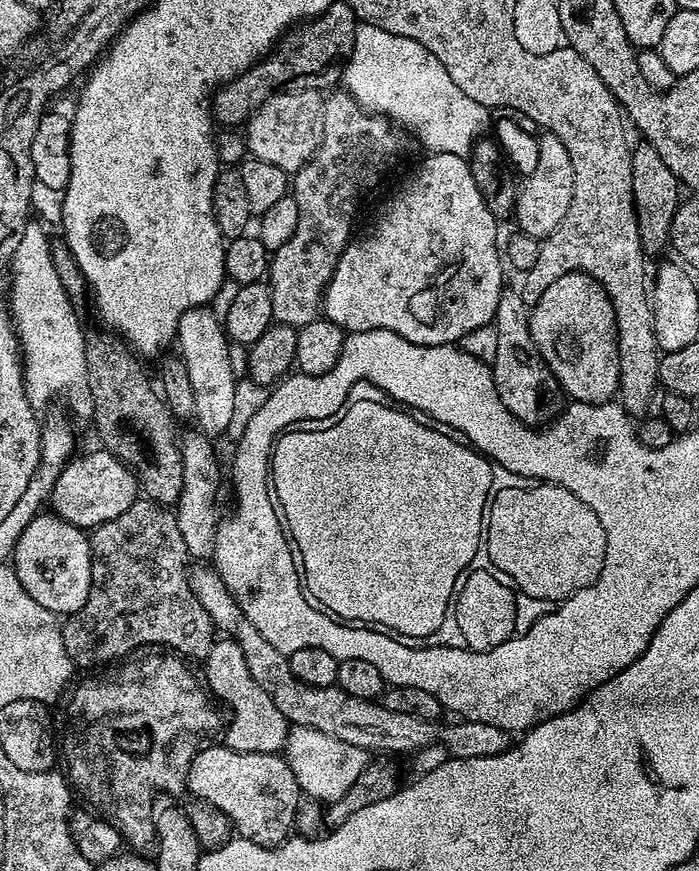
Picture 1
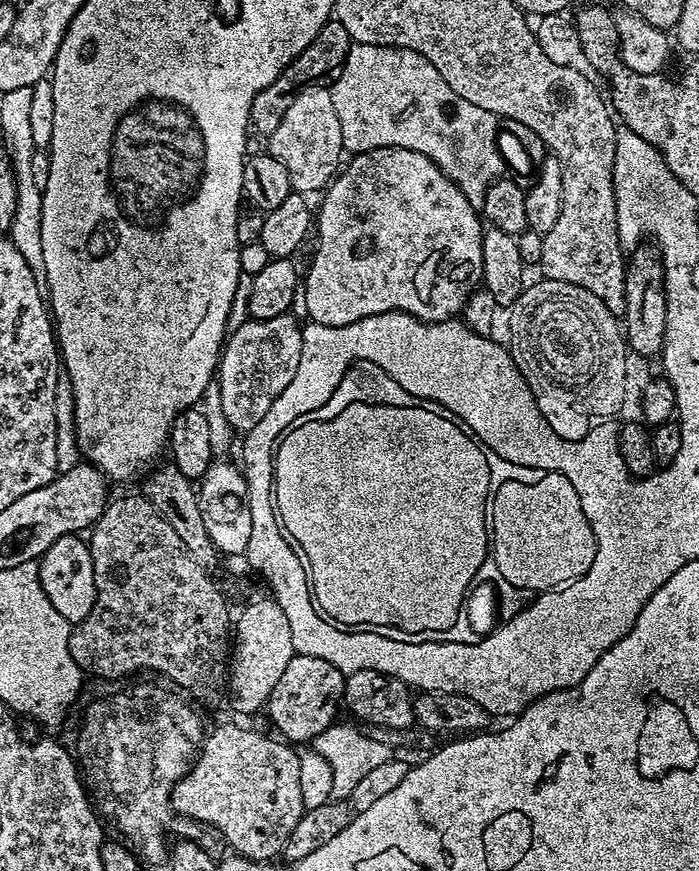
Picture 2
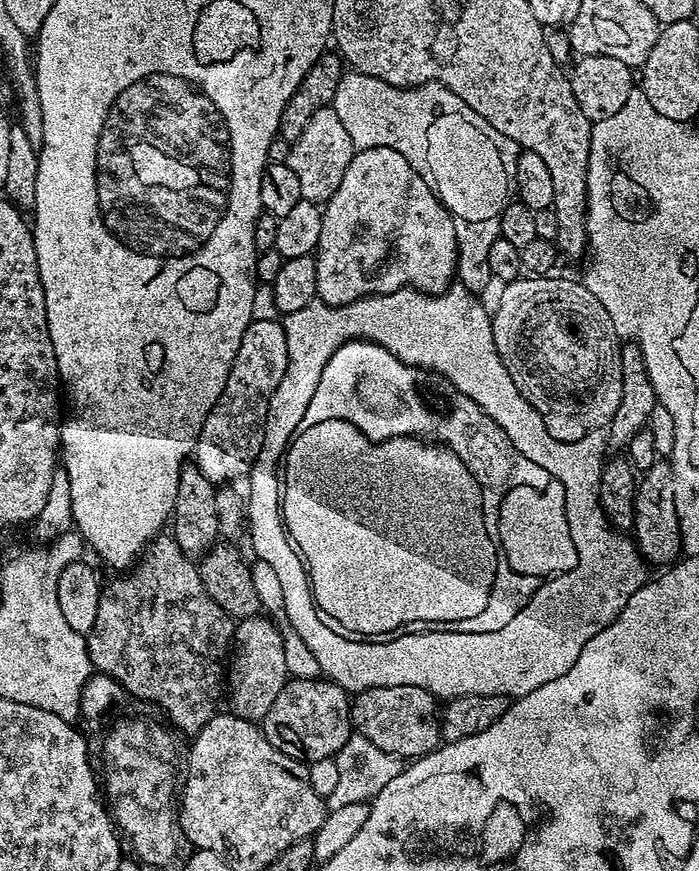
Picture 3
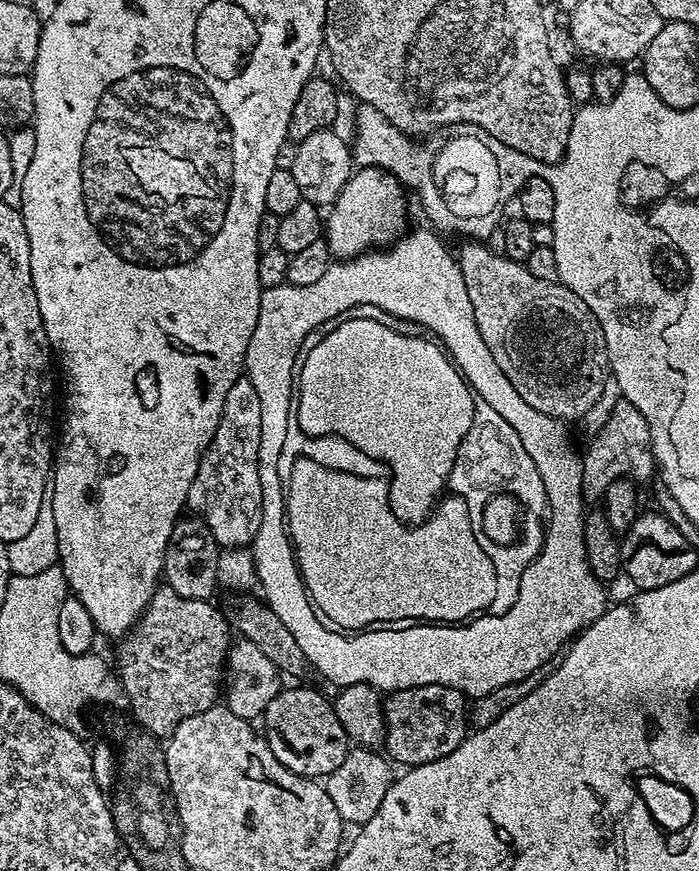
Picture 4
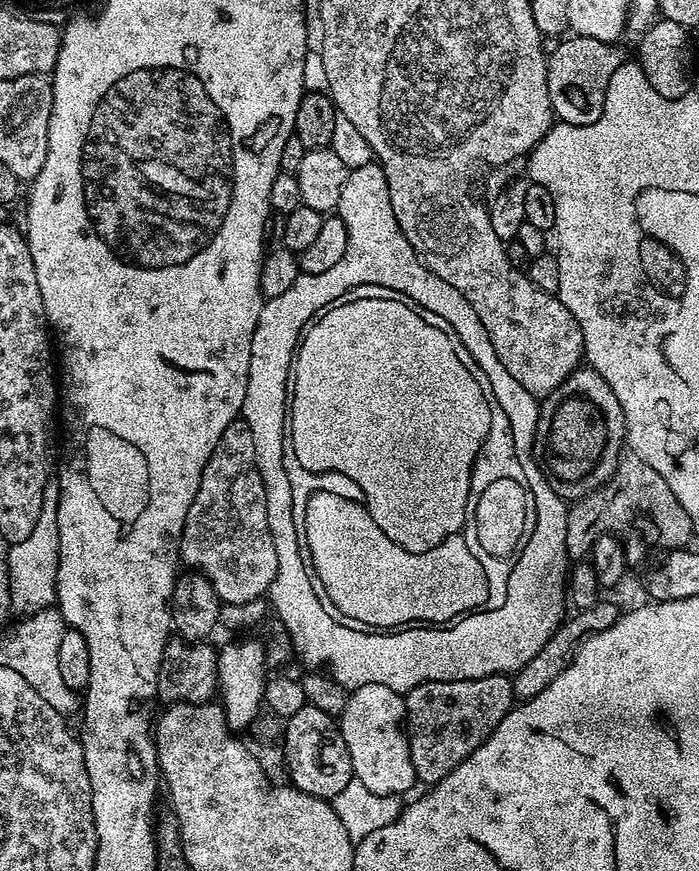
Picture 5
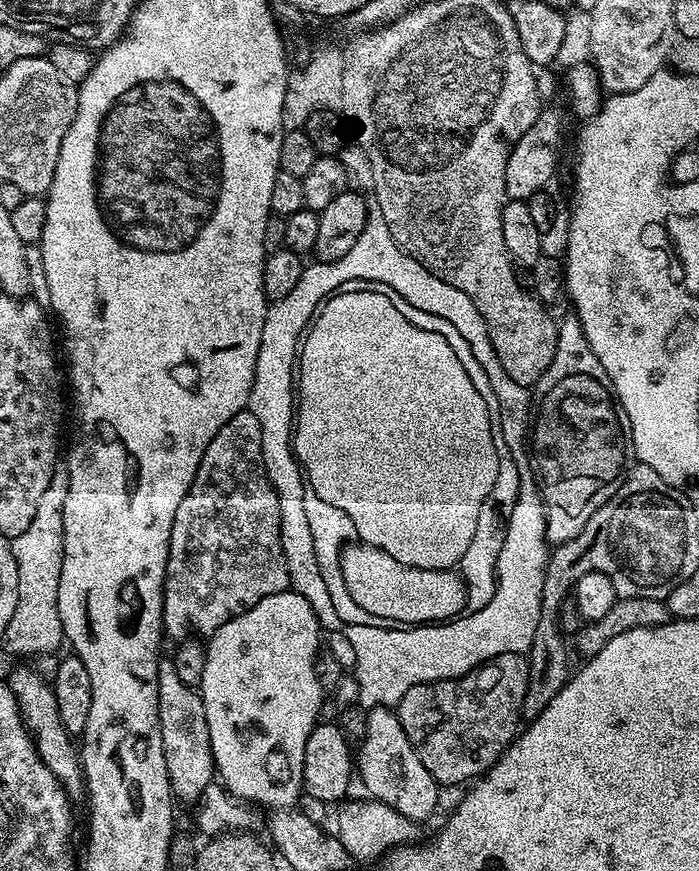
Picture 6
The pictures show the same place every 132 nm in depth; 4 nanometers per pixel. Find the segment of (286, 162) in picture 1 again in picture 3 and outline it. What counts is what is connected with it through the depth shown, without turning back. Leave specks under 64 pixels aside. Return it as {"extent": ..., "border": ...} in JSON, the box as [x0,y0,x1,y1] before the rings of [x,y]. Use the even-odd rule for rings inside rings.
{"extent":[286,107,354,205],"border":[[[332,107],[318,110],[310,122],[302,130],[302,138],[287,149],[286,162],[290,170],[298,178],[298,187],[302,189],[300,198],[318,205],[325,205],[328,199],[338,190],[338,182],[342,182],[342,174],[346,174],[346,166],[350,166],[354,149],[350,142],[350,134],[346,134],[346,126],[342,126],[336,111]]]}

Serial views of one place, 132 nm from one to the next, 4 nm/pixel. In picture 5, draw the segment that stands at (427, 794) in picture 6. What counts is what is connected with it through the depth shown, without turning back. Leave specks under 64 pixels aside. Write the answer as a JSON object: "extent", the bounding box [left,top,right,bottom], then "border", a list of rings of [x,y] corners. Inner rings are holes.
{"extent":[338,683,417,796],"border":[[[366,683],[349,693],[343,713],[338,717],[340,733],[350,754],[353,777],[376,794],[400,796],[417,783],[403,723],[404,697],[390,686]]]}

